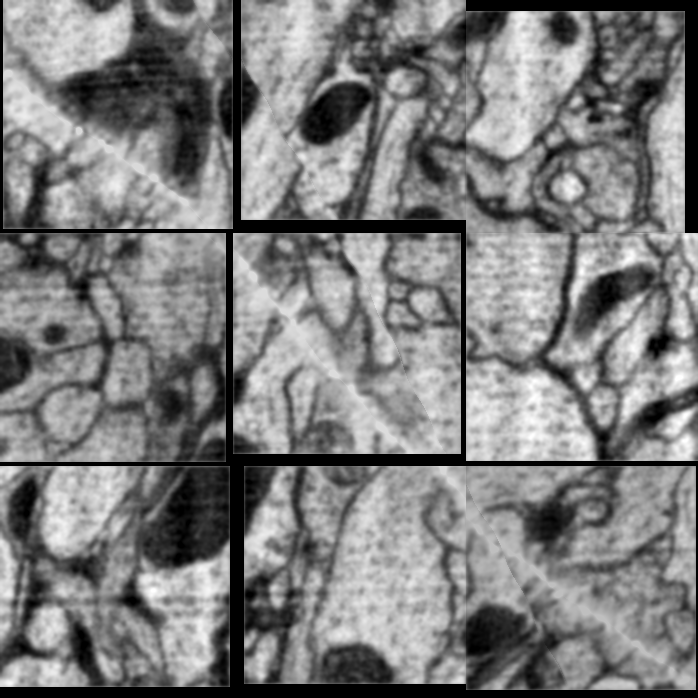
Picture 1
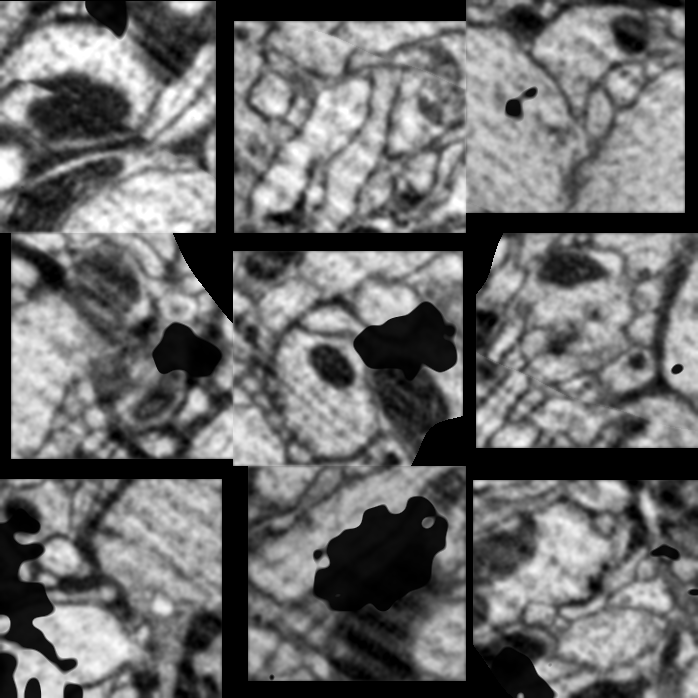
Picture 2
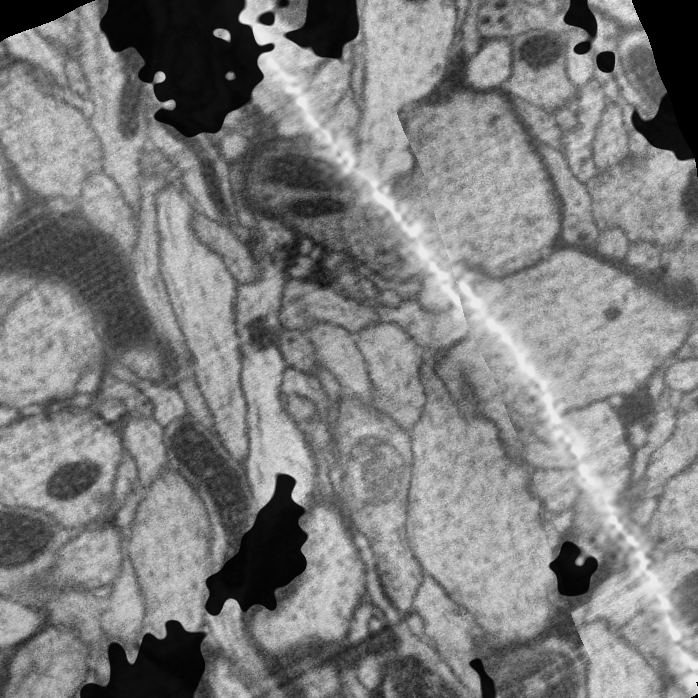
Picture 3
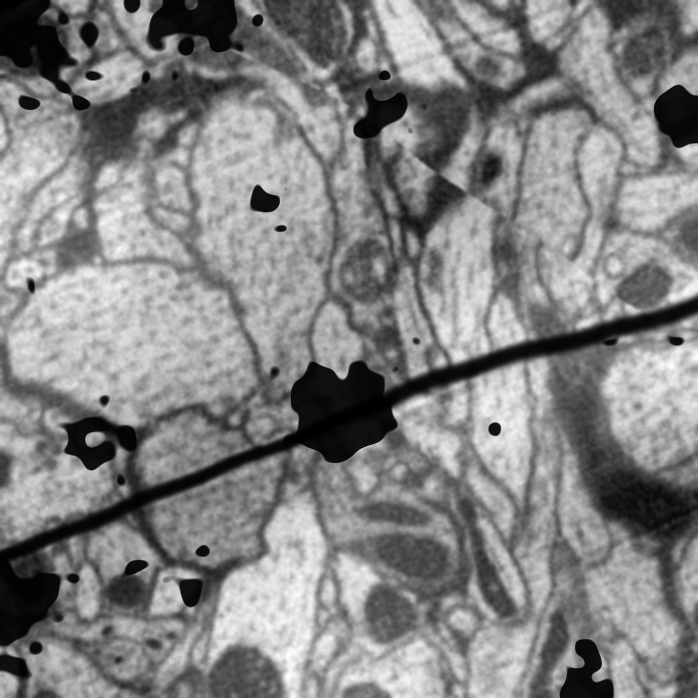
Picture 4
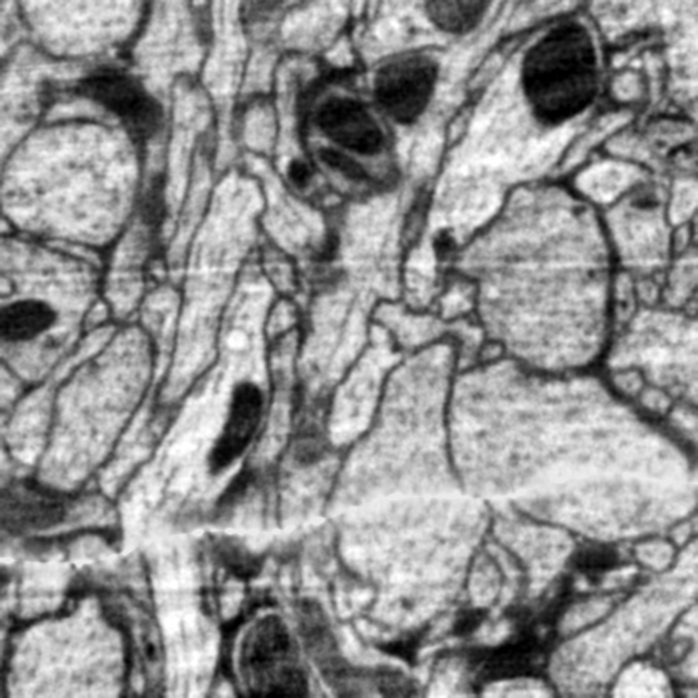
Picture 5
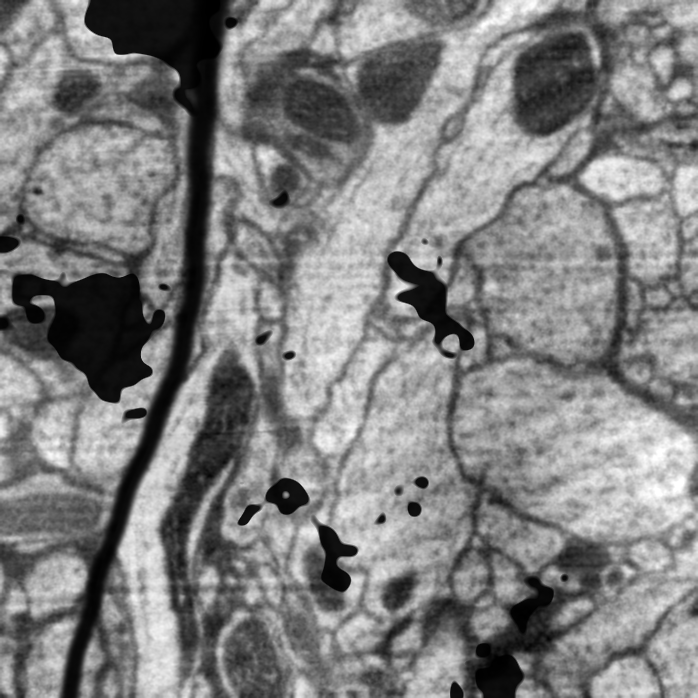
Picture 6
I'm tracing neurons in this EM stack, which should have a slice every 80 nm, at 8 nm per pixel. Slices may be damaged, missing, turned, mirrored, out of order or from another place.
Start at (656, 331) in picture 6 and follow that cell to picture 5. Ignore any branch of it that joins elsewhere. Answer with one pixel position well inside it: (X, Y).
(697, 360)

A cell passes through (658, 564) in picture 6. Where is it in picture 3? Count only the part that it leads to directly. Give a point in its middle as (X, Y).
(687, 374)

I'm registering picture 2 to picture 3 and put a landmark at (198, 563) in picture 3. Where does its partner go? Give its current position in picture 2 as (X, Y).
(118, 202)

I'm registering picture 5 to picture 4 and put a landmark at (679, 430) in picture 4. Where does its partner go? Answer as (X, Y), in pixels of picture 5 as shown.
(69, 153)

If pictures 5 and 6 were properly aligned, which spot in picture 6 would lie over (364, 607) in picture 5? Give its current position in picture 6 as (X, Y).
(346, 606)

